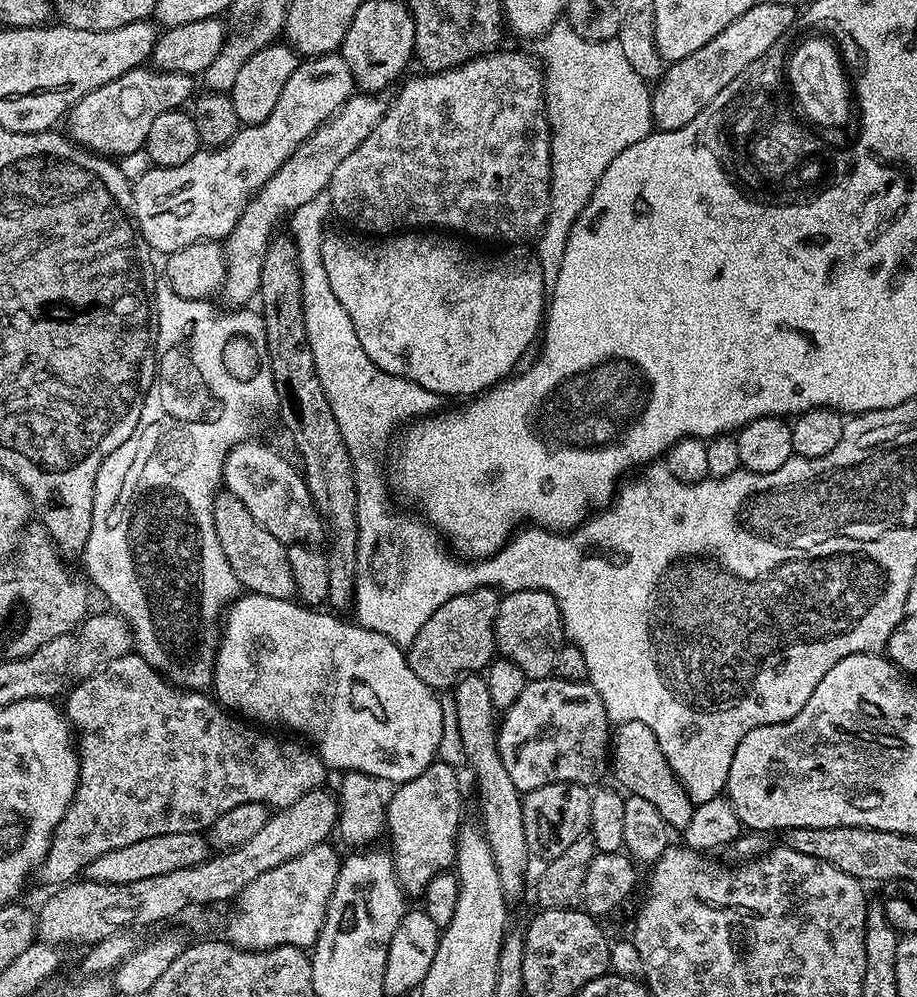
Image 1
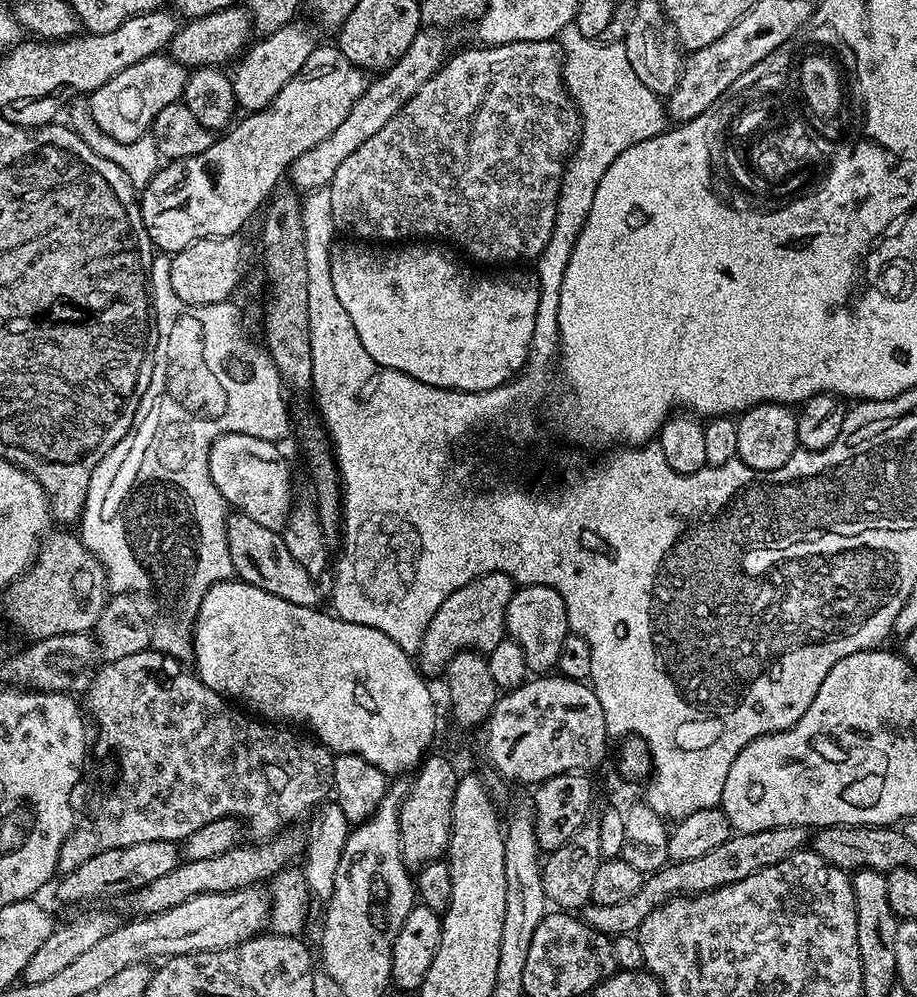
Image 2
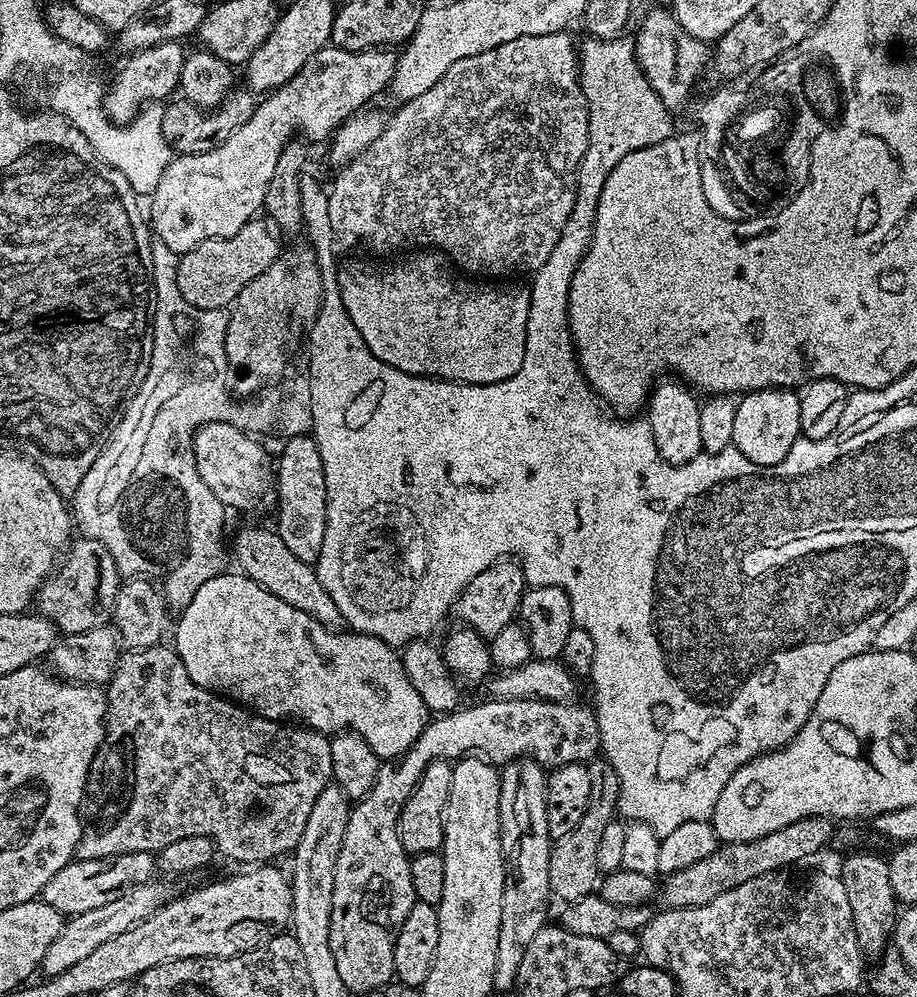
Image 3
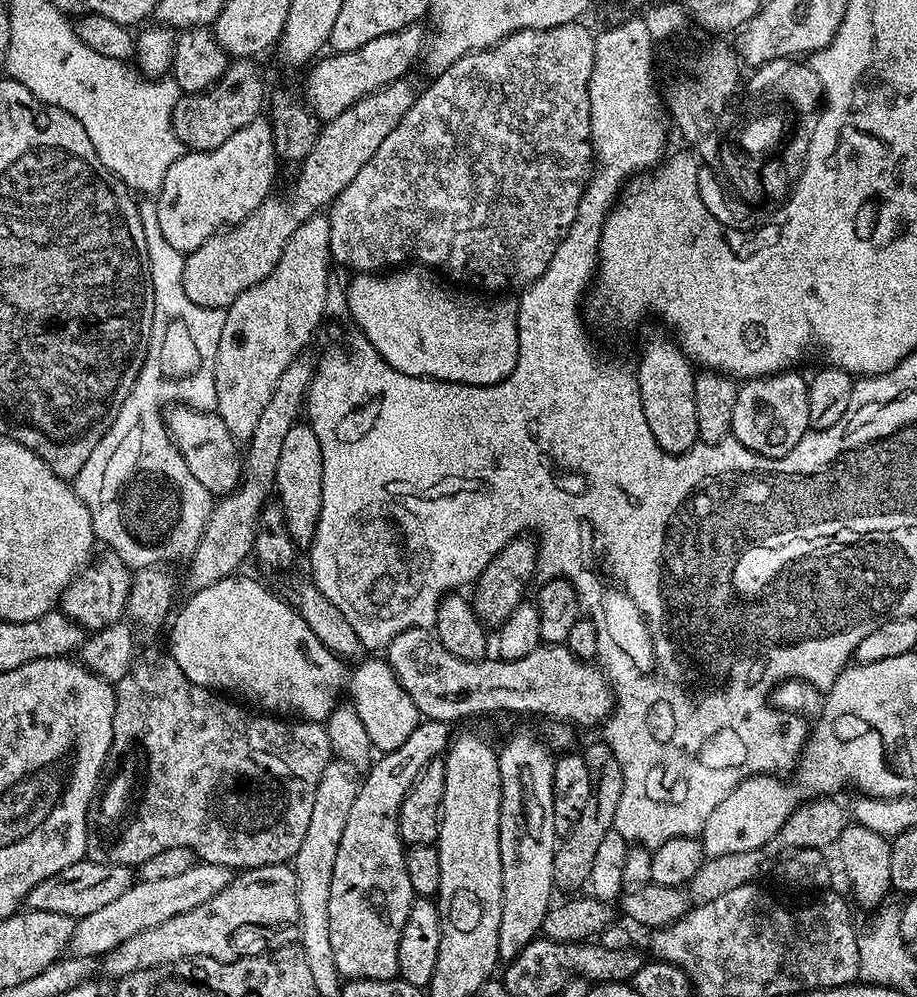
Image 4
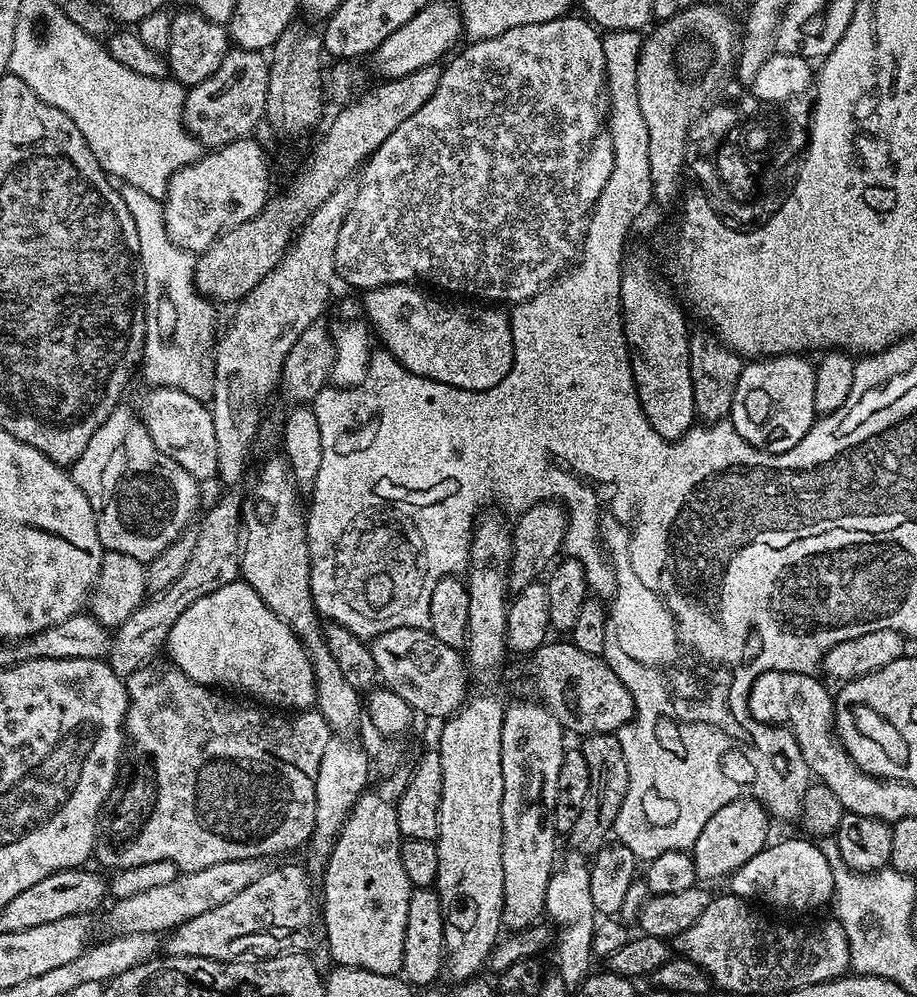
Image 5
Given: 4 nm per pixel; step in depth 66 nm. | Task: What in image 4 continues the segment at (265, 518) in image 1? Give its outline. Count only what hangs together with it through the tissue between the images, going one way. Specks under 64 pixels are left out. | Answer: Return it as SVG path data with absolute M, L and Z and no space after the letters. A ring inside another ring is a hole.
M172 406L167 409L166 423L172 443L179 448L182 458L186 458L186 466L190 466L190 474L194 474L213 497L230 495L242 479L242 448L223 424L222 417L215 411Z

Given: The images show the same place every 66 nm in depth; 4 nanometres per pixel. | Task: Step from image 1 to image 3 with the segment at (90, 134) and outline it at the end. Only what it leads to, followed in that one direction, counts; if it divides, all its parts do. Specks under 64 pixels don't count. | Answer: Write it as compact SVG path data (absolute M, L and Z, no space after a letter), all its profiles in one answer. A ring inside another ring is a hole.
M171 40L158 46L150 46L141 52L131 53L125 59L128 61L121 66L120 73L113 78L112 84L110 80L104 93L104 109L115 124L121 126L127 124L141 108L153 102L167 101L179 89L186 55L184 47L181 41Z

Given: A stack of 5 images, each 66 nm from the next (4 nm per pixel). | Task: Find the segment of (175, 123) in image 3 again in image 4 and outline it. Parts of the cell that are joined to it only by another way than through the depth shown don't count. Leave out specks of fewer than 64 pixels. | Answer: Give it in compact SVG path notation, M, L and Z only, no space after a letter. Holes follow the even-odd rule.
M248 58L233 59L229 63L224 77L212 87L207 88L204 92L189 92L181 95L178 106L174 106L174 114L172 115L174 134L185 149L193 152L209 152L218 146L222 146L222 142L226 142L226 138L230 138L230 134L242 130L242 126L257 120L261 115L260 107L263 104L265 107L266 92L264 96L264 80L260 77L259 66Z

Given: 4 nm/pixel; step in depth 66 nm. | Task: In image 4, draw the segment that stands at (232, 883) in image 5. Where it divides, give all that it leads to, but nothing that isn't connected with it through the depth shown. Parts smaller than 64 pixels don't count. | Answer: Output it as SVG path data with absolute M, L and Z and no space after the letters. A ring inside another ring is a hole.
M196 862L190 870L175 878L161 878L155 882L137 879L131 888L114 898L114 902L102 906L102 910L94 910L94 914L86 914L76 920L67 955L103 958L107 952L120 948L126 938L134 938L134 934L142 934L142 930L150 930L150 926L162 926L162 922L166 922L166 918L174 918L174 914L184 914L194 906L202 906L202 902L208 902L214 898L214 894L226 890L233 875L233 869L226 866Z

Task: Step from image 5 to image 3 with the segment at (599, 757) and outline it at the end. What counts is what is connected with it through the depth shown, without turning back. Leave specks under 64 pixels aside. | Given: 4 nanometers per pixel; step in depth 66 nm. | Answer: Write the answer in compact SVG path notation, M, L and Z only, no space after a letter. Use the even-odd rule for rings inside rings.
M593 758L587 761L590 770L590 802L586 802L586 814L562 838L554 841L550 854L550 893L560 902L591 896L597 891L602 873L598 866L597 851L608 823L614 820L620 802L620 779L610 761Z

